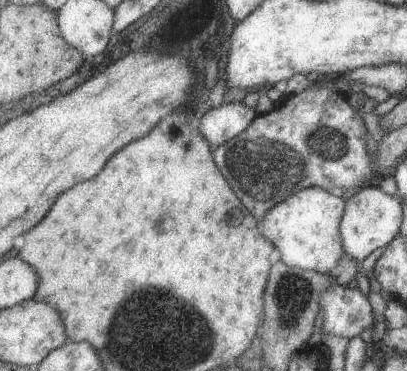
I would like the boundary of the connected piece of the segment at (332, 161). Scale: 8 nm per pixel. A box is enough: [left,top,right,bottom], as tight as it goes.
[214,83,381,222]

